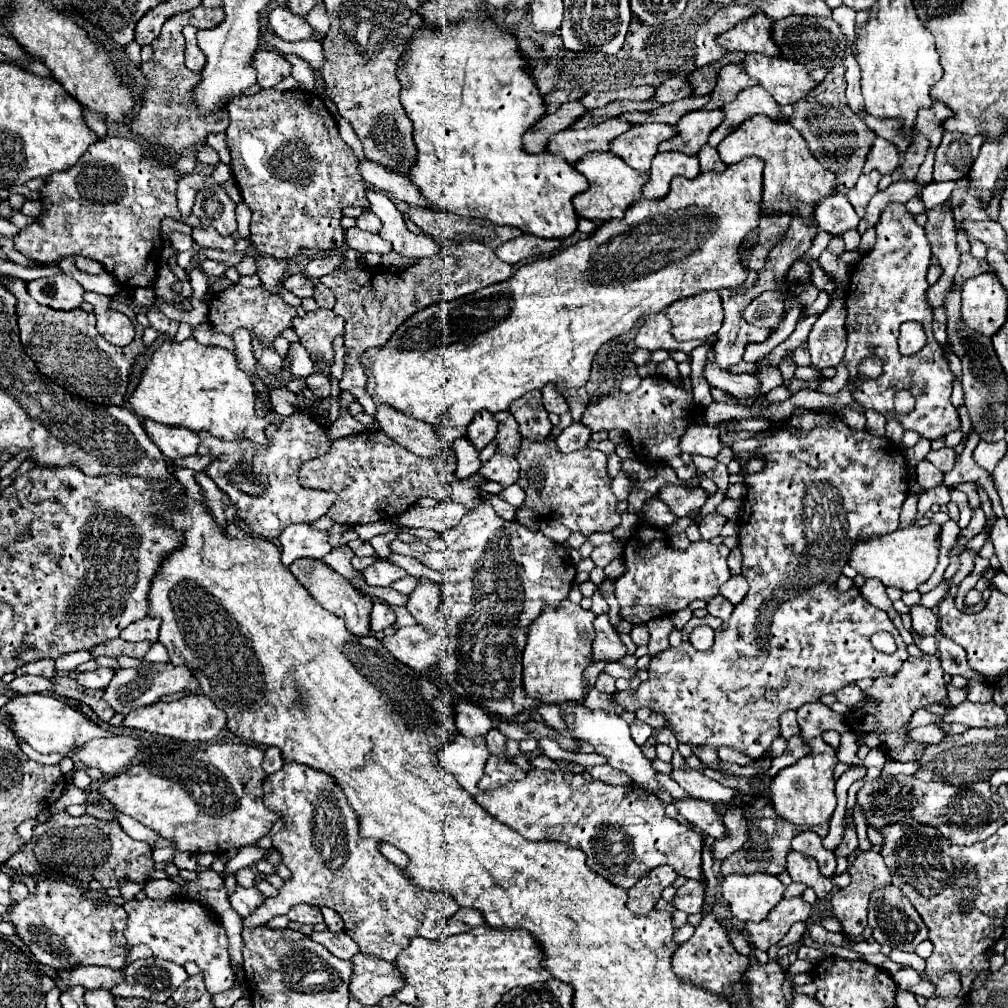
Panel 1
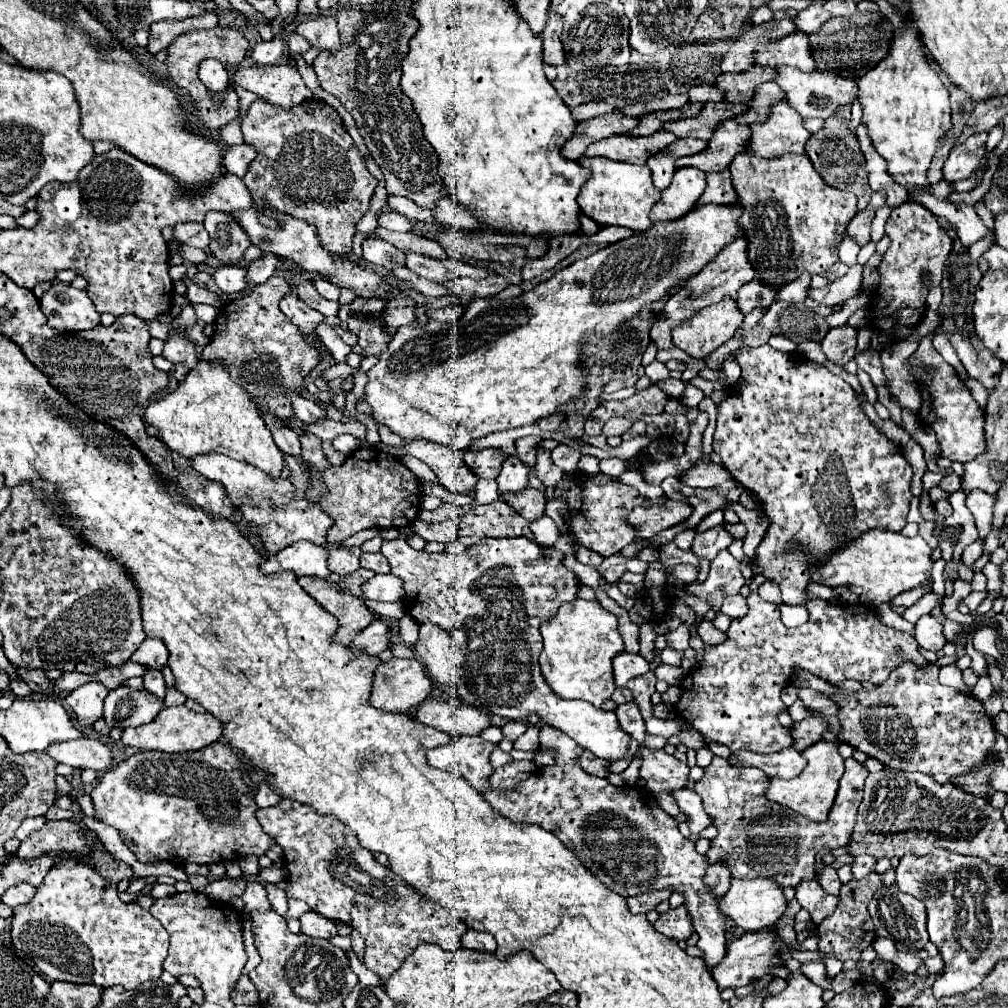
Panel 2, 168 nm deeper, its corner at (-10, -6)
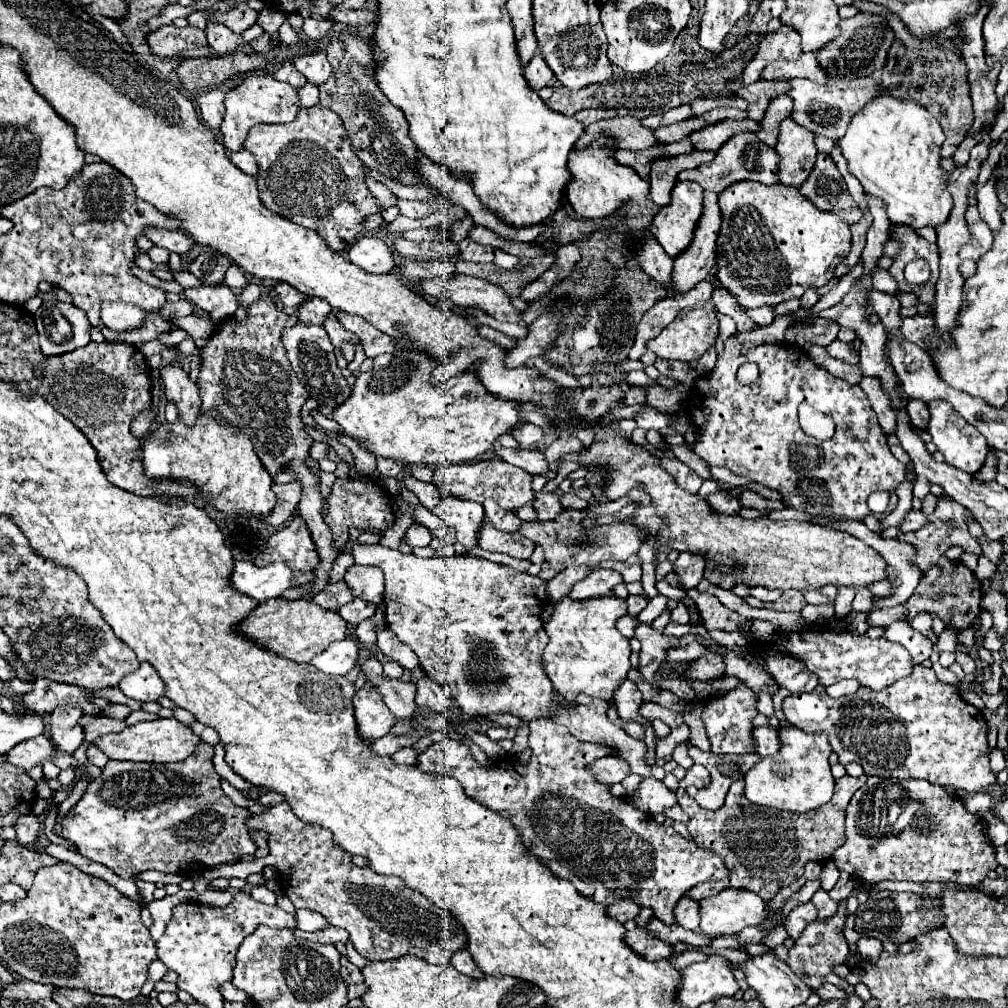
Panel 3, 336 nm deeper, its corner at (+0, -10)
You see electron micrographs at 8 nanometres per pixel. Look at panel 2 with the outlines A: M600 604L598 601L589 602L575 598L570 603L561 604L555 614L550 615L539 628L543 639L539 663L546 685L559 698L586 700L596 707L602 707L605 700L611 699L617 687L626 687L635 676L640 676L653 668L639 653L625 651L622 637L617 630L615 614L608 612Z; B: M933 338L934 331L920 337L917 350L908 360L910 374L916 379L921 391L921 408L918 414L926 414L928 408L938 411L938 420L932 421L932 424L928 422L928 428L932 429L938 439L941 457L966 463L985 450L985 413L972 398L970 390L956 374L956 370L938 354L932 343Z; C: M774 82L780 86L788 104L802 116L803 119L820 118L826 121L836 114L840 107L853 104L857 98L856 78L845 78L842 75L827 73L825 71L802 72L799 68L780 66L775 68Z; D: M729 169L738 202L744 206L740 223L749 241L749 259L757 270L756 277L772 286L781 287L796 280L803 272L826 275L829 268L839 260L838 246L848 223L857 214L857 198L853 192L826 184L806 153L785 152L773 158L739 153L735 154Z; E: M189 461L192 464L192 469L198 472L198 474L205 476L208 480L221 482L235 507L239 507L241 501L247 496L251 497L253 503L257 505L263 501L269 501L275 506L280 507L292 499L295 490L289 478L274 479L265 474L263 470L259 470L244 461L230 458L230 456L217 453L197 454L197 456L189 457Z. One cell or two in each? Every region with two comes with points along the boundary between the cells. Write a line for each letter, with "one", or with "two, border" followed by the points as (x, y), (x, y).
A: two, border (624, 651), (619, 651), (612, 659), (613, 681), (617, 686)
B: one
C: one
D: one
E: one

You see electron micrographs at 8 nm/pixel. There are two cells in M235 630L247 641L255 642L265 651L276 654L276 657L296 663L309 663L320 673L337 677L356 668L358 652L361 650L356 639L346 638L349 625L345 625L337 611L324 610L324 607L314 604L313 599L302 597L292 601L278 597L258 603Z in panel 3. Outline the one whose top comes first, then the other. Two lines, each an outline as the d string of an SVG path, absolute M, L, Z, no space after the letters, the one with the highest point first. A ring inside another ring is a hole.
M278 597L258 603L235 630L247 641L255 642L265 651L276 654L276 657L296 663L309 663L333 642L344 640L349 634L349 625L345 625L337 611L324 610L324 607L314 604L313 599L301 597L289 601Z
M344 638L344 640L333 642L324 652L312 658L309 664L315 666L320 673L344 676L356 668L359 650L361 647L356 639Z

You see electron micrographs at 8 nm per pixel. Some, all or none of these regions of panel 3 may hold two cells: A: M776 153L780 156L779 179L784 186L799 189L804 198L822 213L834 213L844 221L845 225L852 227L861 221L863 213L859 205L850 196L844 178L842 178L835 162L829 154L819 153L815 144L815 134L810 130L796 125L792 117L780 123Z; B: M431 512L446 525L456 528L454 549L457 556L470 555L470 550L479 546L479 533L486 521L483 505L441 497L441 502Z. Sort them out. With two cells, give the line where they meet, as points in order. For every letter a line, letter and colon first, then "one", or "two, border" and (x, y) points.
A: two, border (819, 153), (811, 172), (799, 188)
B: one

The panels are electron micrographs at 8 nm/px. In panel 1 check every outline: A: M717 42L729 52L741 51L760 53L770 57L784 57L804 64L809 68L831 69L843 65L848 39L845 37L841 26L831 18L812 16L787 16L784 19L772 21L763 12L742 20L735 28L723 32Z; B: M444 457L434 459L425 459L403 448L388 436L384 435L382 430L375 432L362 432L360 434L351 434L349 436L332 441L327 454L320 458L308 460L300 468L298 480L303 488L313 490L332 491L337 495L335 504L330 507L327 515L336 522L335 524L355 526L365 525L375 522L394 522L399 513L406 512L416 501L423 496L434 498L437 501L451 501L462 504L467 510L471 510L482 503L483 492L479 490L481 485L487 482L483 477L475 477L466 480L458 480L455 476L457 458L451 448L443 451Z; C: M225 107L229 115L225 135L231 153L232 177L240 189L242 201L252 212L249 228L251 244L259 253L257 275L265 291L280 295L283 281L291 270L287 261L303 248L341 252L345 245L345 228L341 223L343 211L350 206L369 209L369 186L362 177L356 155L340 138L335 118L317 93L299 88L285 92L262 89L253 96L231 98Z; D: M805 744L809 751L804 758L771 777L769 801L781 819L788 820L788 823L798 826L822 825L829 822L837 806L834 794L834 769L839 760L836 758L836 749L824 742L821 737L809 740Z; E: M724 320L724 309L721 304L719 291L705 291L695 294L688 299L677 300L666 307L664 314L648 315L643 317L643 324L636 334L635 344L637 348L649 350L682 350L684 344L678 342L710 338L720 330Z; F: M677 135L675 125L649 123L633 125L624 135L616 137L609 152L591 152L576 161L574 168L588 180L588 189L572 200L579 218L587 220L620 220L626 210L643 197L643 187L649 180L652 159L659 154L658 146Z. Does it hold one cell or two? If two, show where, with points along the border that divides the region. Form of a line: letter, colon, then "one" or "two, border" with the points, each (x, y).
A: two, border (773, 21), (771, 35), (781, 56)
B: one
C: two, border (259, 255), (270, 255), (286, 261)
D: one
E: two, border (663, 315), (670, 322), (669, 333), (678, 341)
F: two, border (610, 151), (631, 167), (648, 174)

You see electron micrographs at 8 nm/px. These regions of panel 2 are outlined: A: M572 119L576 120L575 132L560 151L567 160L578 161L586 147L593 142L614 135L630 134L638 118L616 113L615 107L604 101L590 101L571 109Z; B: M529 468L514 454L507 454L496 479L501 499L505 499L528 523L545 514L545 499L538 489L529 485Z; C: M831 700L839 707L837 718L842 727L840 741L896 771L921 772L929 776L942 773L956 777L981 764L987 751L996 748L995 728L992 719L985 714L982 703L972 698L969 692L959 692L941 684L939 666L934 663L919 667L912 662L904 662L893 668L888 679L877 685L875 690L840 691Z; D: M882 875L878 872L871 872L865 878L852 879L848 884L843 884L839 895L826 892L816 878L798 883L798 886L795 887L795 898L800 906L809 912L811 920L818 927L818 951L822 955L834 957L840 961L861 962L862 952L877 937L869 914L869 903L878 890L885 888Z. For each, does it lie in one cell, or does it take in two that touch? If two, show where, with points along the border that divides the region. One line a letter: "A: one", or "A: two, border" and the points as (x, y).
A: two, border (614, 111), (601, 113), (576, 122)
B: two, border (529, 485), (522, 489), (505, 490), (500, 494)
C: one
D: two, border (839, 895), (836, 907), (817, 925)

